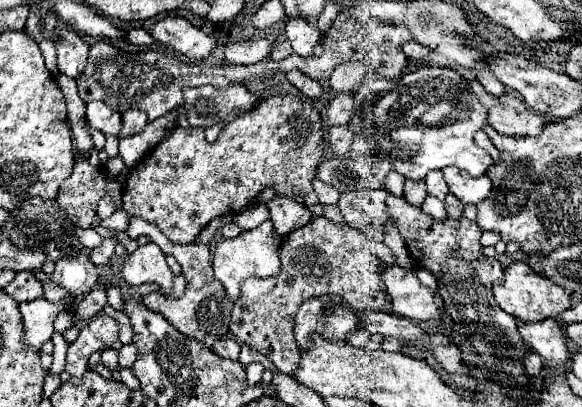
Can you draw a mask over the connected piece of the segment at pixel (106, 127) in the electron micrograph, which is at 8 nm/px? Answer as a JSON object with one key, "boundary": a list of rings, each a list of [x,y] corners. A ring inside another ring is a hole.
{"boundary":[[[90,102],[88,104],[88,124],[96,130],[100,130],[102,134],[110,134],[110,136],[118,136],[120,128],[122,128],[122,114],[108,108],[108,104],[104,102]]]}

